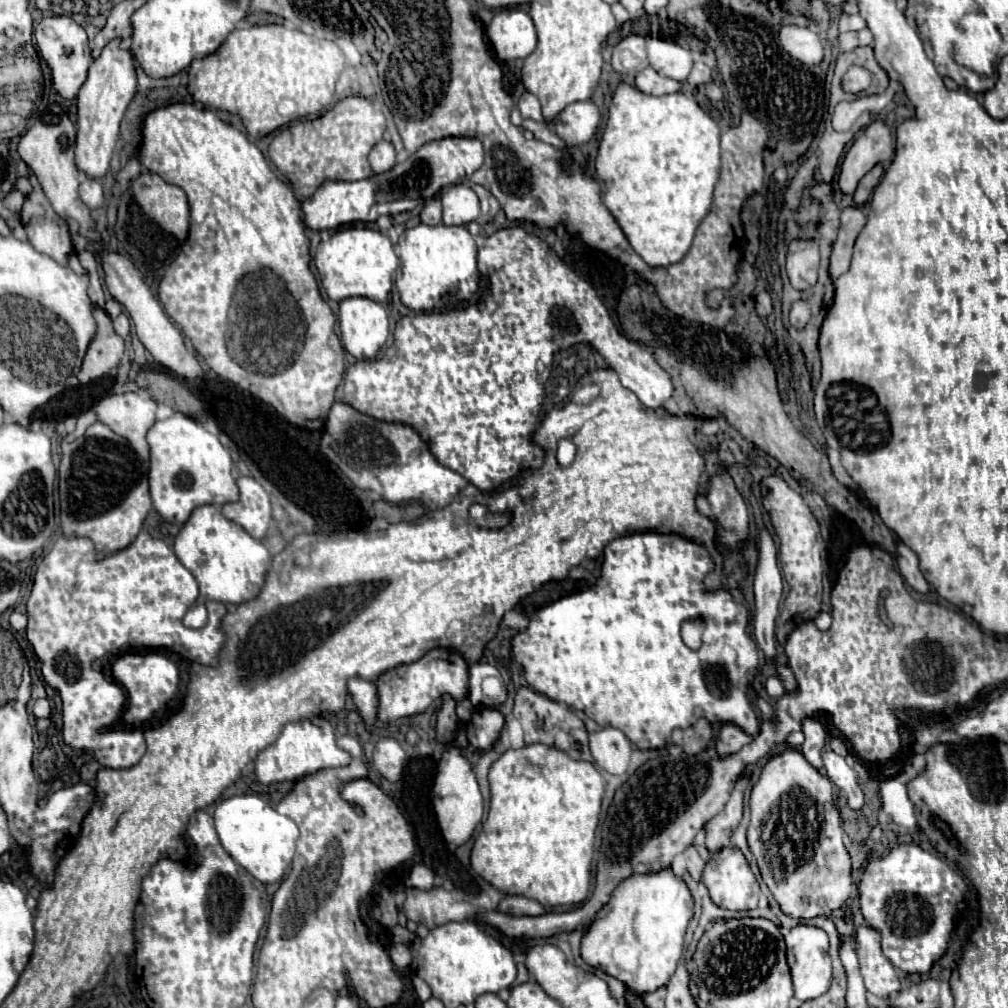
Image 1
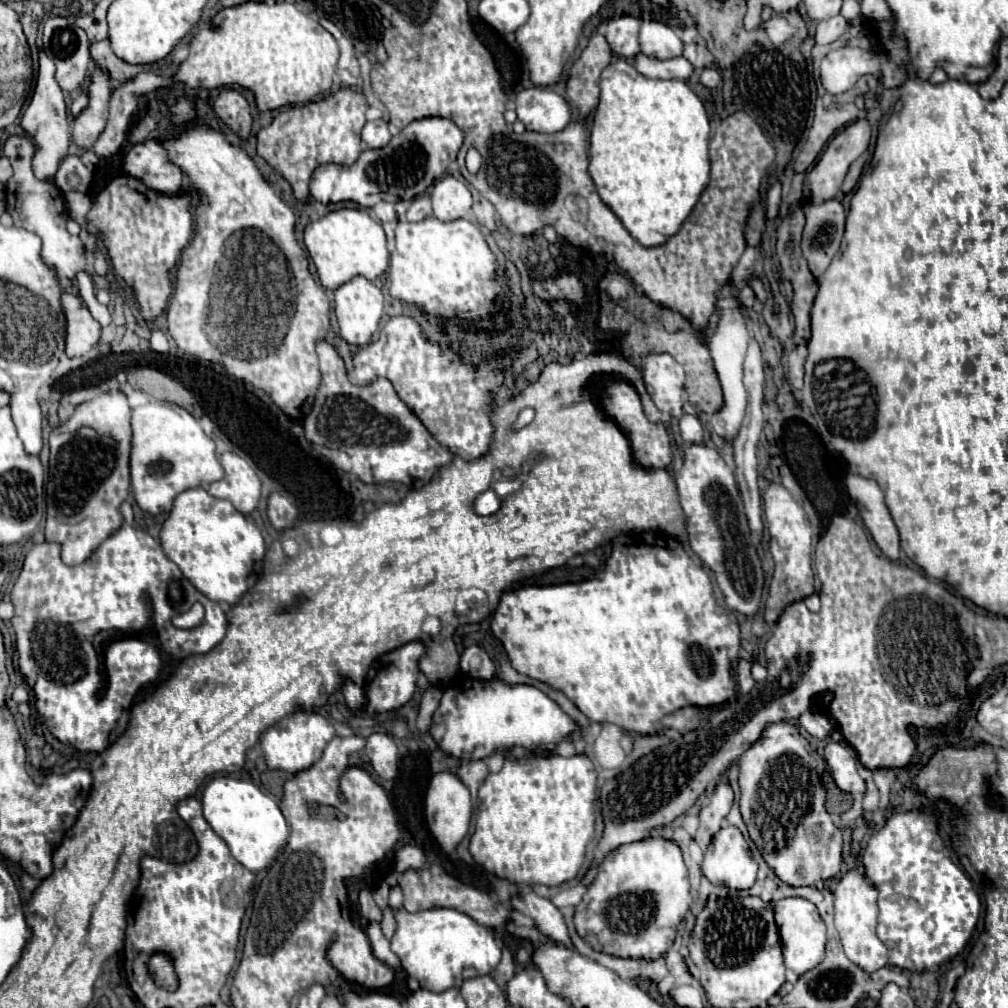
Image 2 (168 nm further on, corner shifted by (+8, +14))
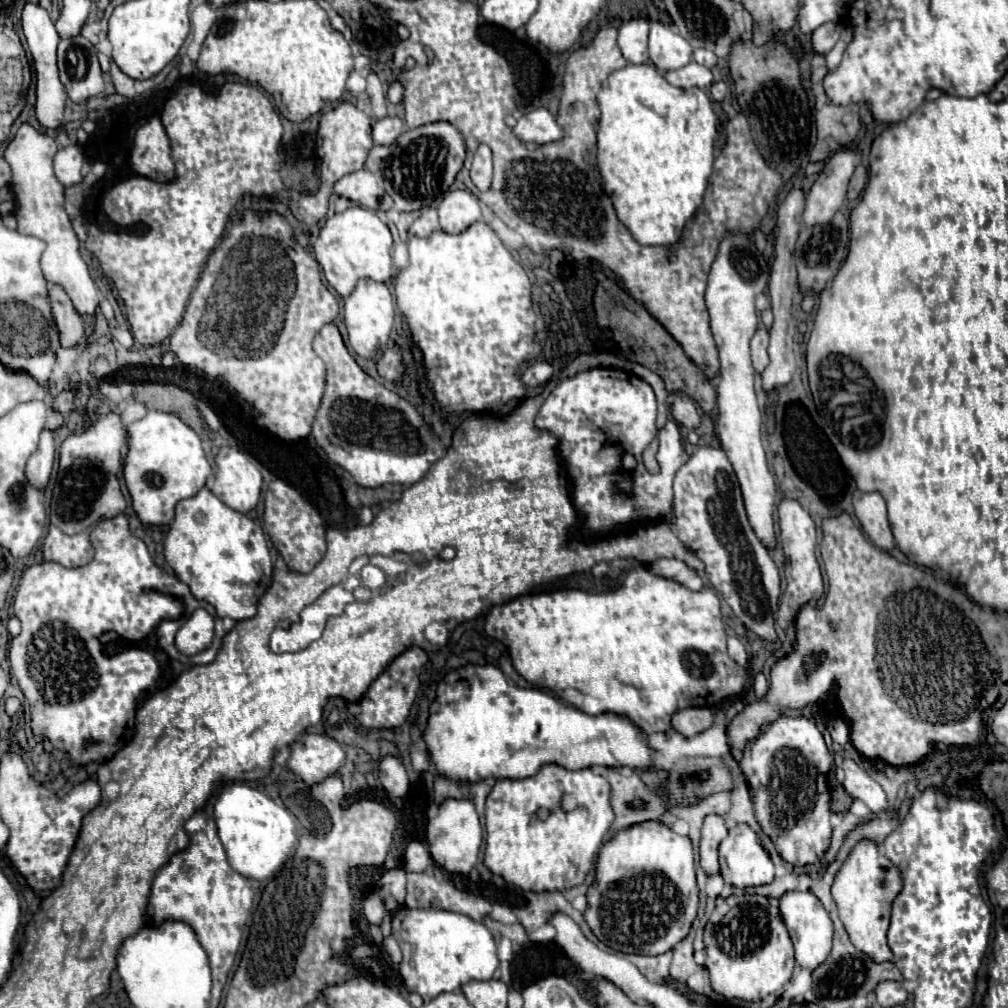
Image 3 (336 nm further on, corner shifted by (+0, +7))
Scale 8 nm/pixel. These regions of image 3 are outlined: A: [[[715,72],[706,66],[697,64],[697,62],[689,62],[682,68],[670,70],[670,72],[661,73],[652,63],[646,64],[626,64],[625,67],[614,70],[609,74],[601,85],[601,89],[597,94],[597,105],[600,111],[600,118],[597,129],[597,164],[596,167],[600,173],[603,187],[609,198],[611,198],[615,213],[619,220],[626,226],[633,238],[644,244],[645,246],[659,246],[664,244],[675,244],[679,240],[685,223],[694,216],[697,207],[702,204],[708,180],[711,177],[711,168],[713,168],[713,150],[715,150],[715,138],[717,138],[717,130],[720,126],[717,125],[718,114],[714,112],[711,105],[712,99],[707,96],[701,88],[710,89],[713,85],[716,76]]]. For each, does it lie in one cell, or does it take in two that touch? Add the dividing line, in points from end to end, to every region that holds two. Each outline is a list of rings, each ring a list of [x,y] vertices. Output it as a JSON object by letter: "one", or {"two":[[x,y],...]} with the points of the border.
{"A":{"two":[[664,73],[664,77],[676,87],[696,86],[700,88]]}}

